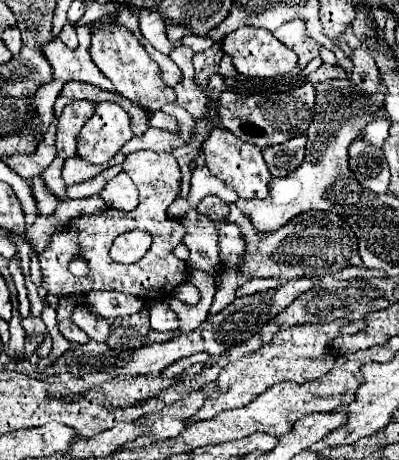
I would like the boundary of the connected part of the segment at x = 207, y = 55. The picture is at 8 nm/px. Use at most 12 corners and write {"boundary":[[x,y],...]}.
{"boundary":[[216,45],[194,55],[194,81],[204,89],[218,73],[222,49]]}

